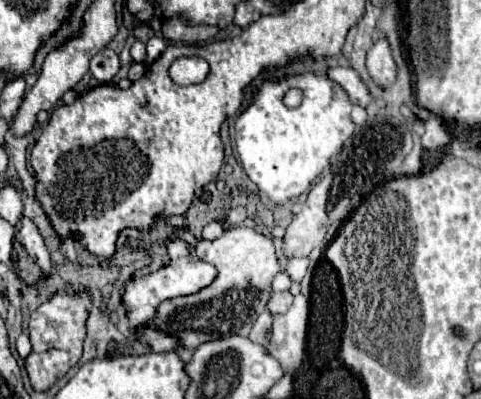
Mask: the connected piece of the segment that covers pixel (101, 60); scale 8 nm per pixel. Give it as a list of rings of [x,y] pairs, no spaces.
[[[109,47],[103,49],[103,51],[99,51],[91,59],[91,73],[101,83],[111,83],[111,79],[117,75],[119,67],[121,67],[119,55],[113,49],[109,49]]]

